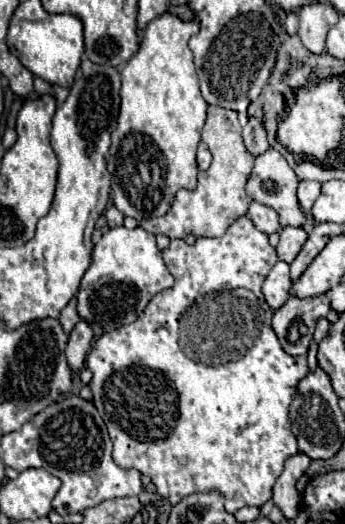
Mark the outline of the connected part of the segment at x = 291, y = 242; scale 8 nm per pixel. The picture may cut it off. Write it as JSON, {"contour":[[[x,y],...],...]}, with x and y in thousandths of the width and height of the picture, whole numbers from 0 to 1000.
{"contour":[[[832,431],[814,439],[814,458],[803,466],[803,489],[809,496],[843,504],[855,496],[855,489],[867,485],[867,477],[878,473],[890,458],[890,443],[878,435],[849,435],[849,431]]]}

